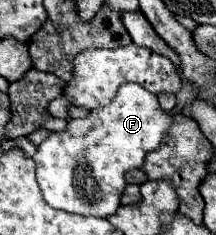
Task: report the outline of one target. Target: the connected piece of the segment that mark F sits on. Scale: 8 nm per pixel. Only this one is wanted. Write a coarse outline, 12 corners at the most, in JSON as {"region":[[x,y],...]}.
{"region":[[140,84],[50,132],[32,160],[44,200],[114,214],[124,174],[174,114]]}

